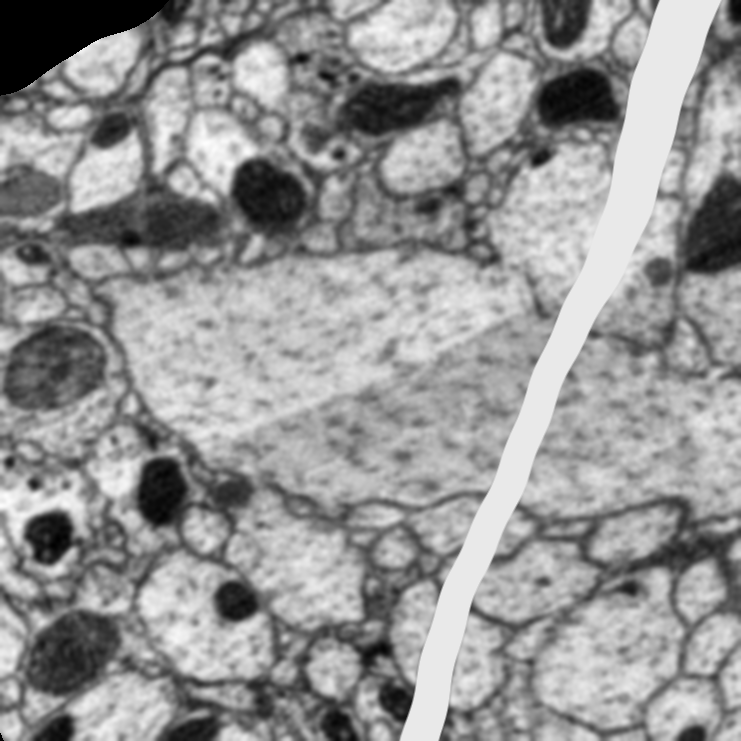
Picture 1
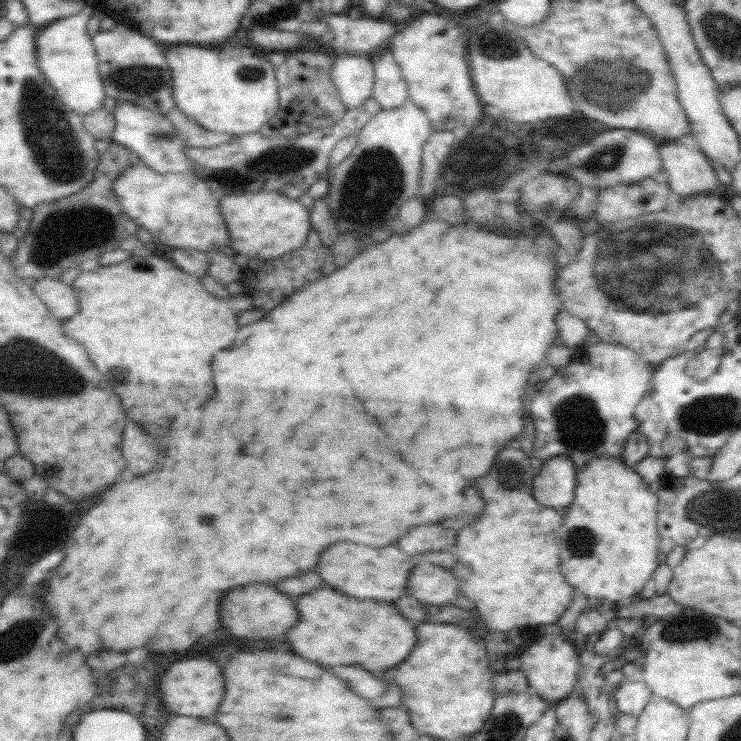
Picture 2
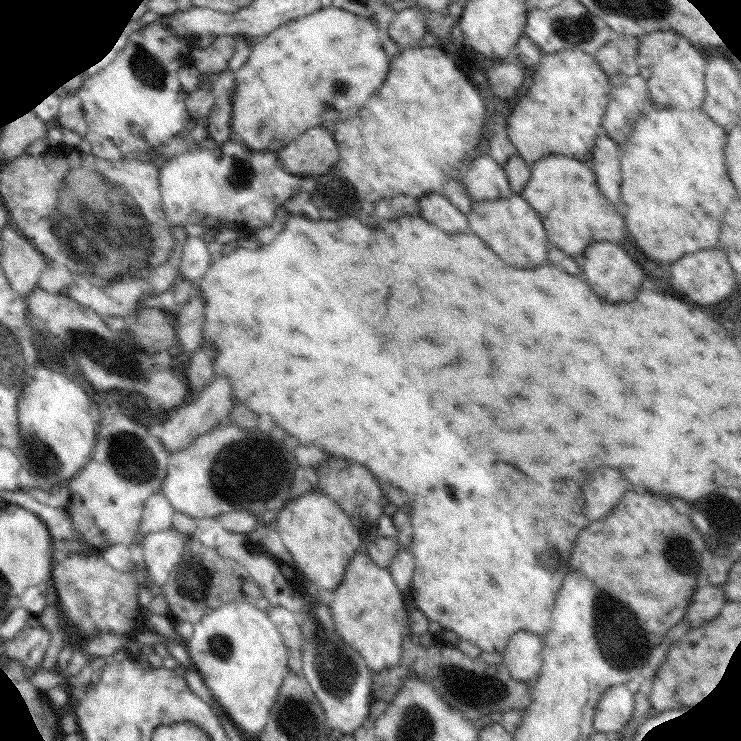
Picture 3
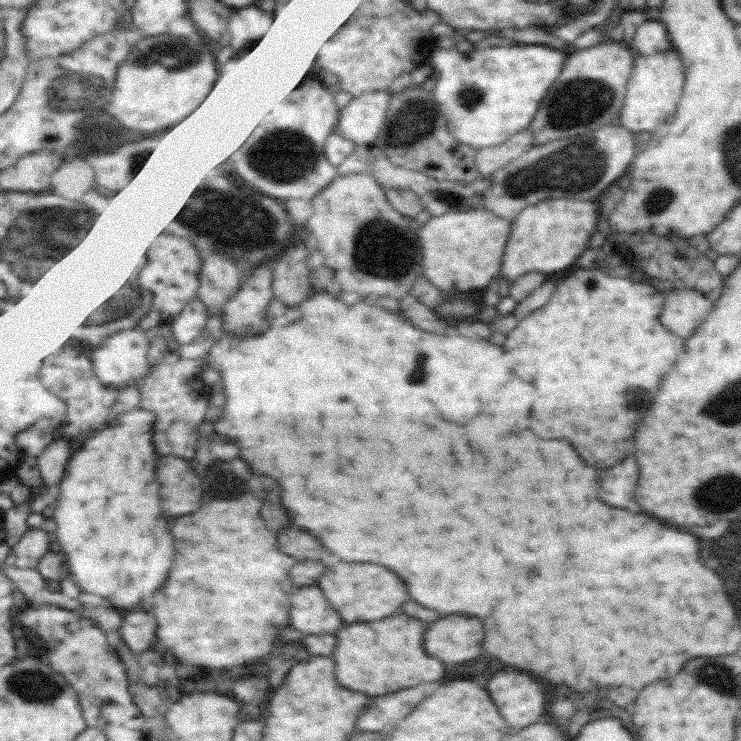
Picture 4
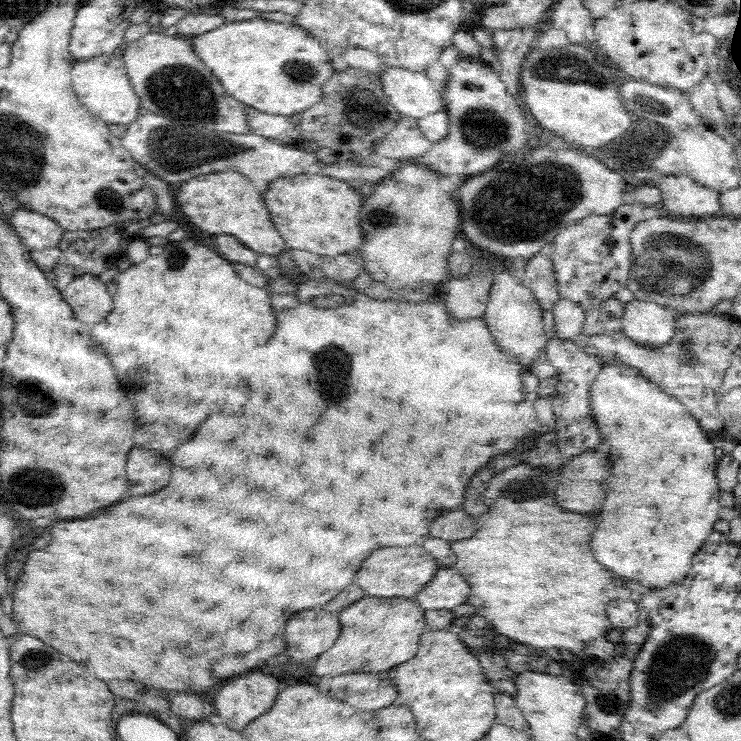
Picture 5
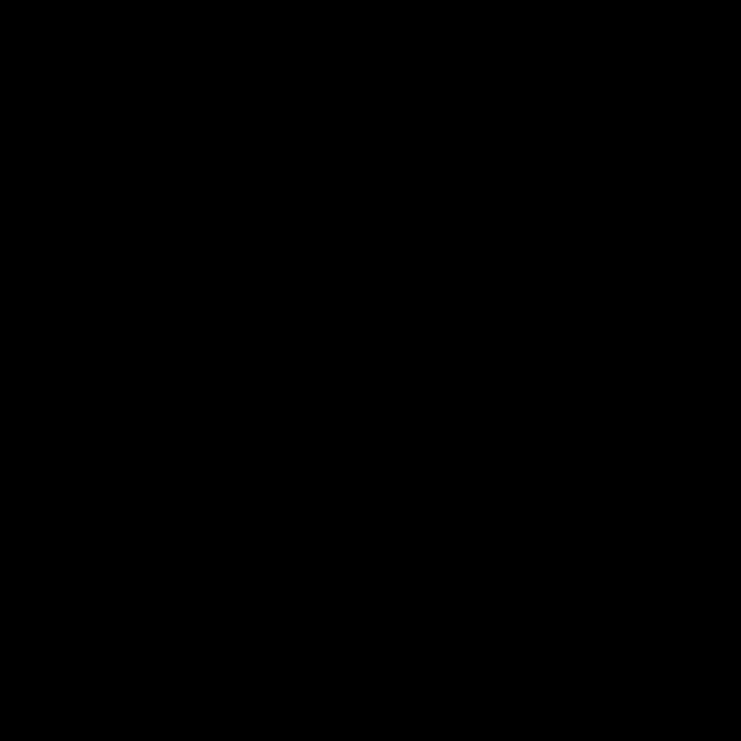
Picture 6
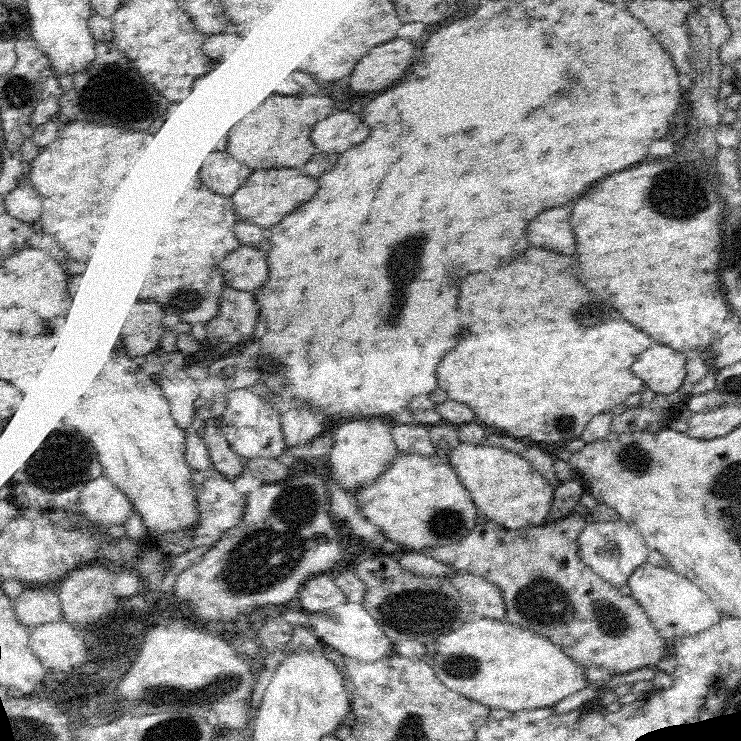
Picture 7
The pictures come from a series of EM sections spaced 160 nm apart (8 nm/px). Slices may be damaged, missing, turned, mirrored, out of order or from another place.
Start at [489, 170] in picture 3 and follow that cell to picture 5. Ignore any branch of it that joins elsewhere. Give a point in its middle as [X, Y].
[447, 591]

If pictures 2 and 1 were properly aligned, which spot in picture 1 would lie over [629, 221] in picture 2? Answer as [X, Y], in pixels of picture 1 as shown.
[57, 323]

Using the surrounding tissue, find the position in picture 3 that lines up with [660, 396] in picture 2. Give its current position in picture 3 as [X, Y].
[176, 137]

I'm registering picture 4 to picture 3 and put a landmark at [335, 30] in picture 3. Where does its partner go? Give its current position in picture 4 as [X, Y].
[107, 586]

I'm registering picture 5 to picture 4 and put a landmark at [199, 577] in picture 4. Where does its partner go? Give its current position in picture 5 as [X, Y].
[548, 563]

